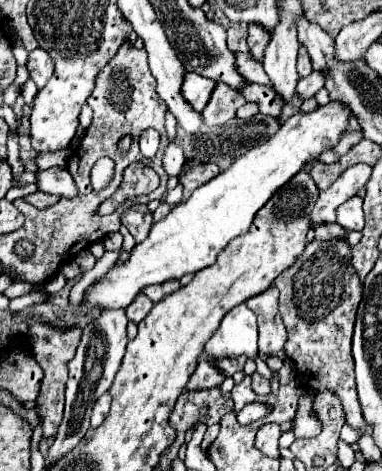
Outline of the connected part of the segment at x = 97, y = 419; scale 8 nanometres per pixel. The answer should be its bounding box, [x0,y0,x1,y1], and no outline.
[91,393,111,427]

